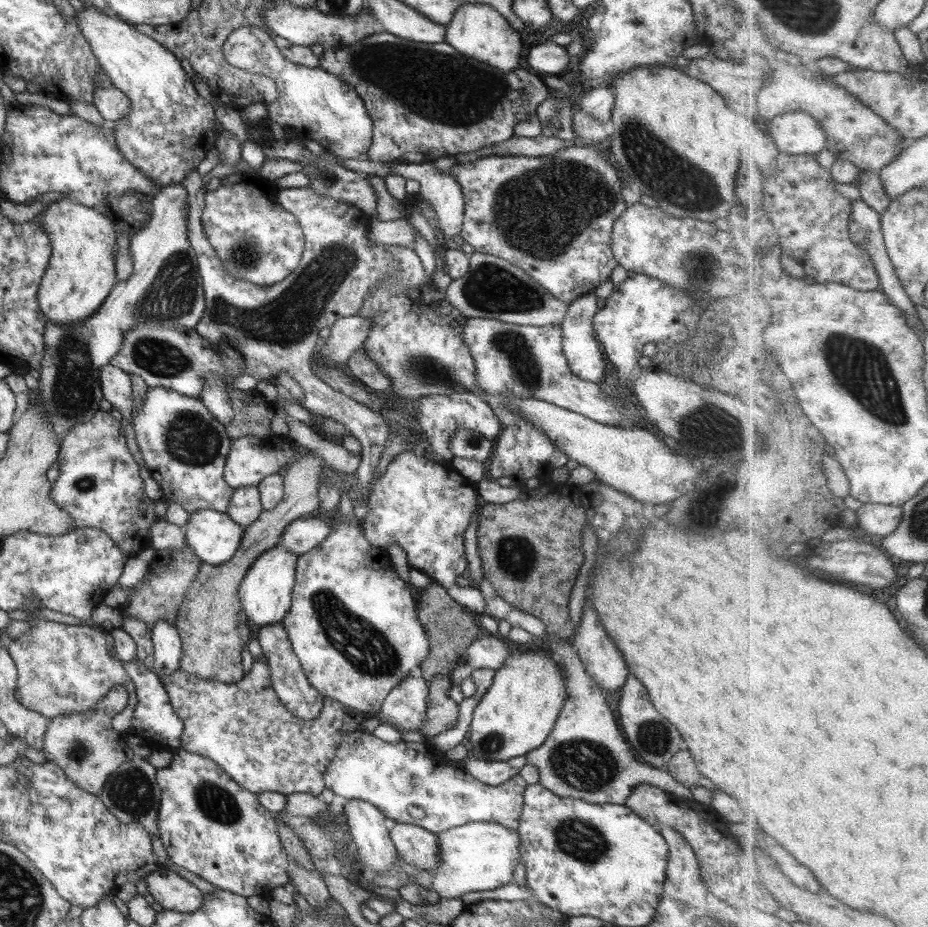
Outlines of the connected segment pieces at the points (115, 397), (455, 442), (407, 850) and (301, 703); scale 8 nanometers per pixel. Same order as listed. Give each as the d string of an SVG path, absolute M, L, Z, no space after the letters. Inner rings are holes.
M104 365L100 369L98 380L104 399L119 410L124 418L129 419L134 408L130 374L121 368Z
M462 428L456 429L450 437L450 452L458 458L488 462L494 450L494 440L488 439L478 431Z
M390 822L390 838L396 852L408 864L420 870L438 868L438 835L420 826Z
M280 622L262 626L258 633L258 642L268 666L270 666L270 682L277 698L283 708L287 709L293 716L304 720L315 720L321 714L325 704L325 697L309 684L306 673L301 667L299 658L292 650L288 634Z

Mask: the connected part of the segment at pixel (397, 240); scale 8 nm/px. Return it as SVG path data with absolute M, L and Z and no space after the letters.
M405 217L388 220L388 222L380 222L380 220L372 218L367 232L370 241L375 244L411 248L417 242L417 238L415 238L417 230Z

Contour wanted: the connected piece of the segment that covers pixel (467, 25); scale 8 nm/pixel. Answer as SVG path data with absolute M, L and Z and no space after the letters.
M471 3L462 5L454 12L450 24L445 26L445 41L451 44L458 52L476 58L480 62L486 62L502 72L510 72L522 68L524 60L524 42L510 22L495 8L486 4Z

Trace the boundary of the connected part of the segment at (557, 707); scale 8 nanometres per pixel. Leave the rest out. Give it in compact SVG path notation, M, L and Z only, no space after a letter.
M543 650L512 654L506 664L495 671L492 686L474 710L466 738L469 755L507 762L542 747L567 698L563 675L561 664Z

